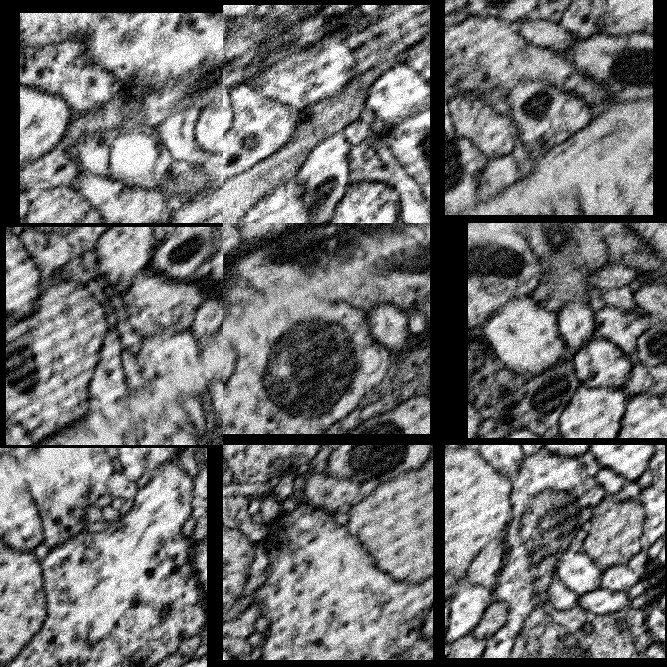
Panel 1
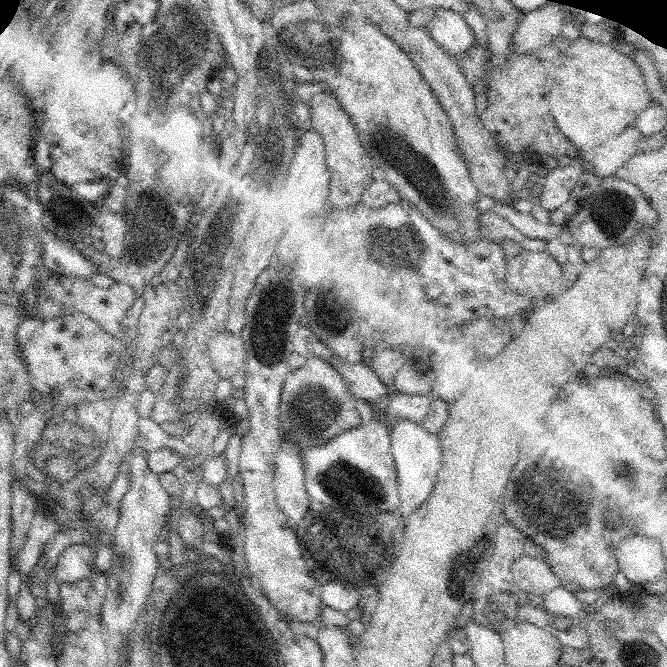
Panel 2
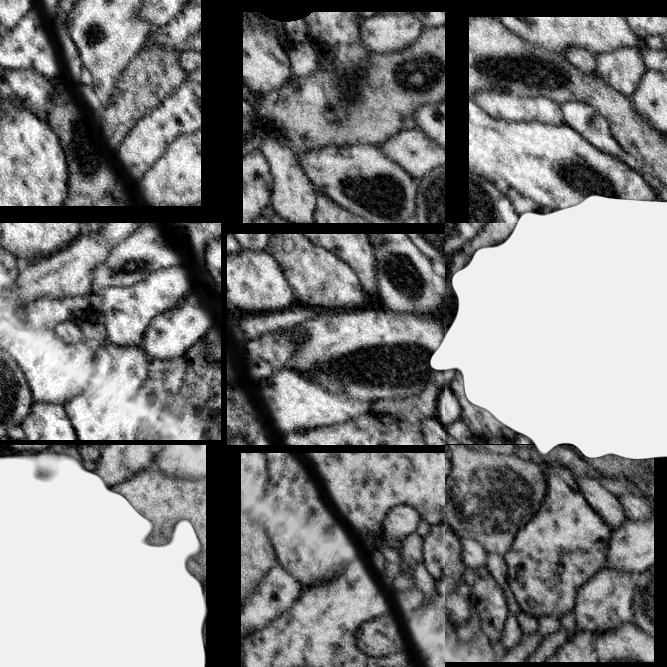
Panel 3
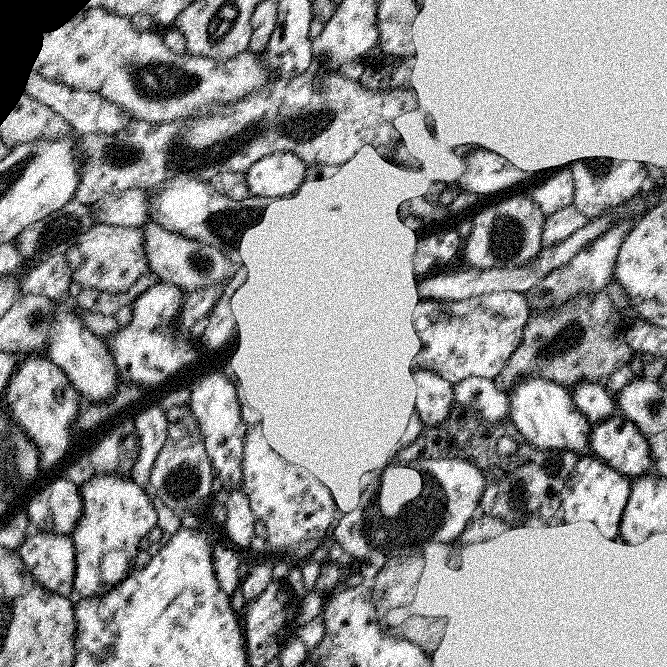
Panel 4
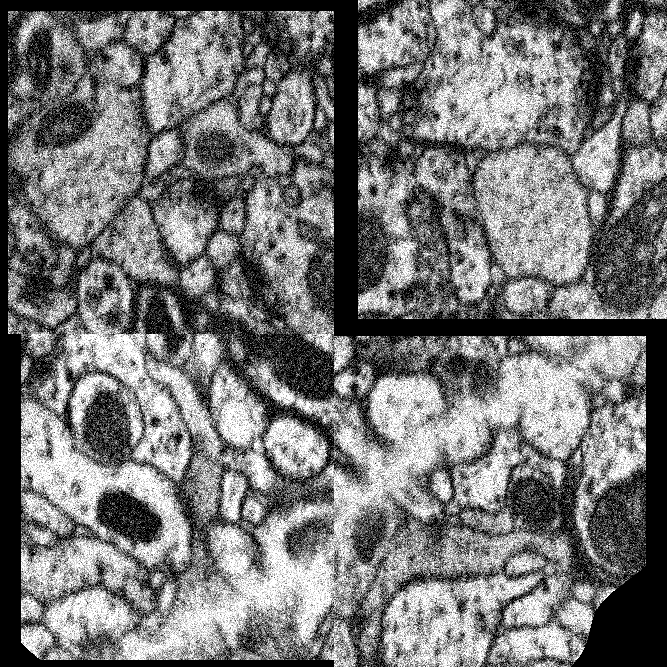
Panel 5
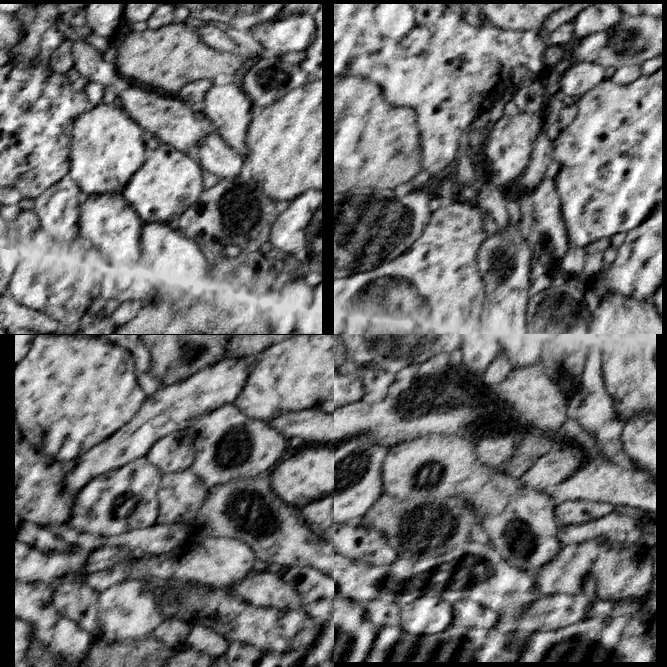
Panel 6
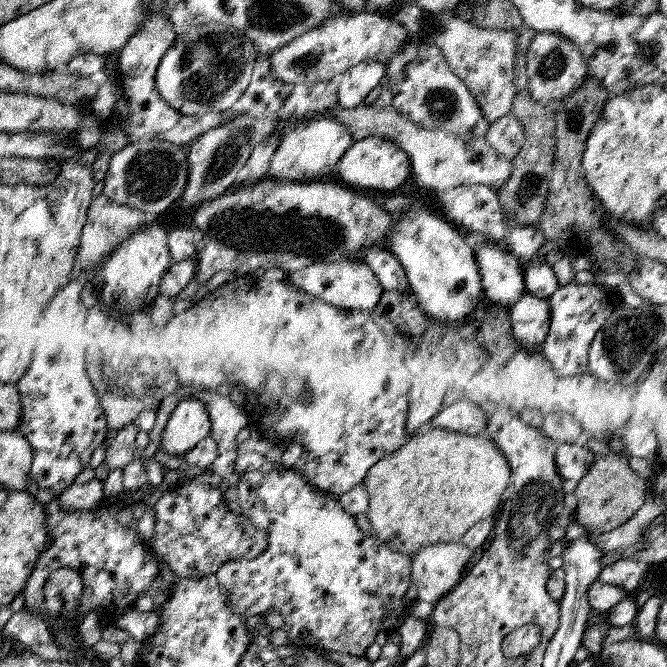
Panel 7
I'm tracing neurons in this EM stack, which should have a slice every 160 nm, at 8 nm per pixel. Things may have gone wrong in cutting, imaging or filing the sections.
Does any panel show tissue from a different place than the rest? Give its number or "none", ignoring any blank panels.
2

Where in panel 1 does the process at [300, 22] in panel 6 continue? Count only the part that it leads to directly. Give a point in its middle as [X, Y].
[470, 603]

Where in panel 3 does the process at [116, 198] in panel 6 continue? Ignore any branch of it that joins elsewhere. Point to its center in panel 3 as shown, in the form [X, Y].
[122, 371]

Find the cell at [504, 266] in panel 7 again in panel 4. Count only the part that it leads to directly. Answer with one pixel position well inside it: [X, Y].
[592, 400]

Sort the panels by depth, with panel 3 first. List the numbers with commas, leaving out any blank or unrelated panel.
3, 7, 5, 1, 4, 6

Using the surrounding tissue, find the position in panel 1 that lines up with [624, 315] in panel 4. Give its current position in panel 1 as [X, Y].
[619, 255]

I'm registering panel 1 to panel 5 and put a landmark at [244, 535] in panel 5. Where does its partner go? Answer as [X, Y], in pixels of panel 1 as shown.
[378, 103]

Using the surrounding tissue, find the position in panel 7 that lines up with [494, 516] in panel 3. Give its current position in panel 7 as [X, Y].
[119, 375]

